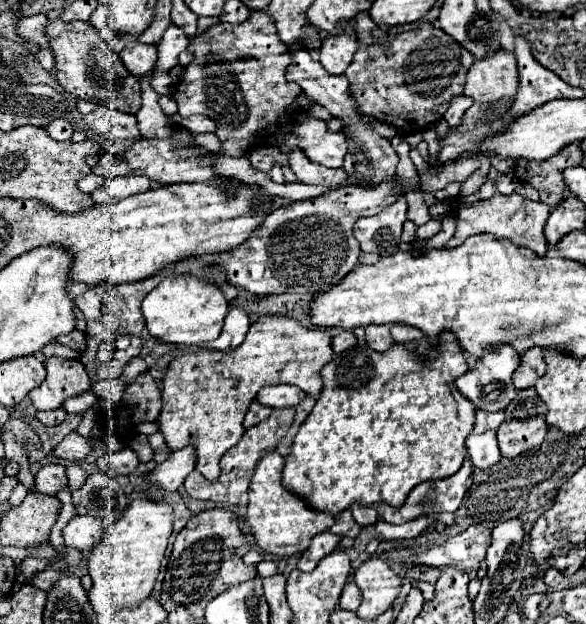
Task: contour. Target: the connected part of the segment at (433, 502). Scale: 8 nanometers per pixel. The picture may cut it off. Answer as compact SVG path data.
M467 459L467 461L463 461L463 467L455 475L445 477L445 479L437 479L437 481L423 481L423 483L415 485L415 489L411 489L411 493L407 495L407 499L405 499L405 503L401 507L391 507L391 505L387 507L385 503L377 505L379 517L383 521L389 521L389 523L407 523L407 521L419 519L419 517L437 521L439 513L443 513L443 511L451 511L453 513L453 511L459 509L463 495L471 487L471 473L473 473L473 465Z

